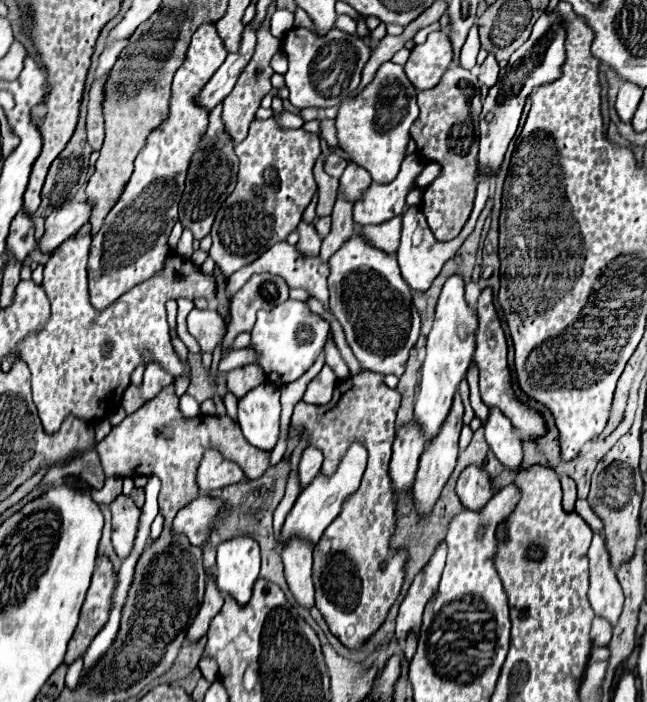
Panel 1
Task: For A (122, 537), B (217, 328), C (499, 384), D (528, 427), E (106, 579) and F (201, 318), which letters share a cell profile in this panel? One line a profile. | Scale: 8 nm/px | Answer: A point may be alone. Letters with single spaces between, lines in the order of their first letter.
A
B F
C D
E

